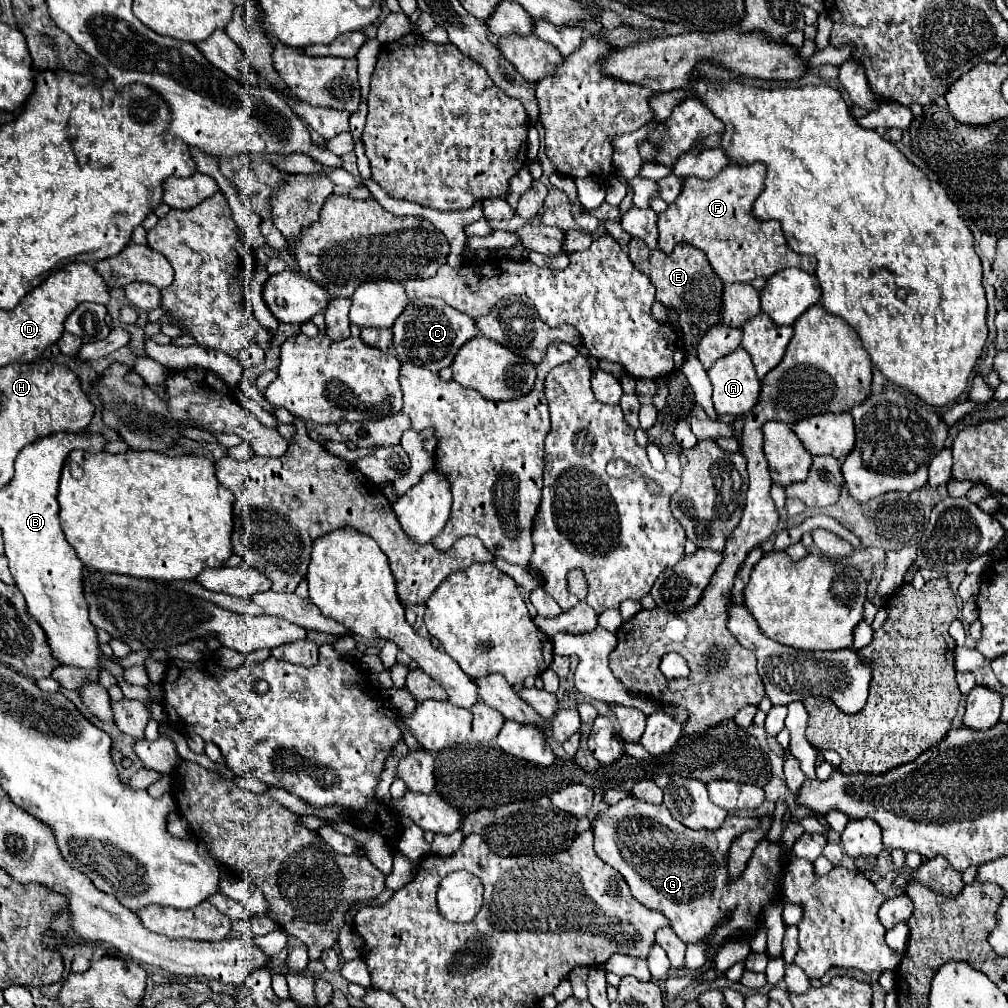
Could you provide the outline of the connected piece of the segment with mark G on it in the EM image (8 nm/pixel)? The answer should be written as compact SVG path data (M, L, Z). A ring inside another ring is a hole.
M629 796L603 810L591 822L591 830L595 836L597 856L627 880L633 896L643 906L665 914L671 920L671 928L685 944L693 944L707 936L729 912L727 920L717 928L717 934L711 940L707 960L711 962L717 944L725 938L751 936L761 924L763 904L781 898L781 848L791 848L793 842L805 832L803 826L789 822L779 844L761 840L745 872L737 880L731 880L727 874L727 852L731 842L741 832L751 830L757 824L759 818L729 816L717 830L691 830L671 818L665 804L655 806Z

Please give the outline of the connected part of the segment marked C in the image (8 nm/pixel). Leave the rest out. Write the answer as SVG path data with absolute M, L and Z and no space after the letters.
M419 298L417 302L409 302L405 310L399 314L397 322L391 326L393 330L393 348L401 362L409 360L417 366L425 366L433 372L449 366L457 354L457 350L471 338L479 334L473 318L461 314L459 310L449 308L441 298Z

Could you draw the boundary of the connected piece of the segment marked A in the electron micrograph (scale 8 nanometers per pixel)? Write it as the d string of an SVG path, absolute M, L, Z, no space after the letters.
M741 346L729 356L719 358L707 374L713 382L713 404L717 414L743 416L757 404L761 382L751 356Z

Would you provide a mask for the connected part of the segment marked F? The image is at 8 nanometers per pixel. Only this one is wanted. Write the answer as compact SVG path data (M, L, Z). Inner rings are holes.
M727 164L721 174L711 180L699 180L695 176L683 178L681 194L669 208L657 214L659 248L671 254L673 244L685 242L703 250L711 262L711 268L725 284L751 282L755 278L771 278L783 268L797 266L809 274L815 272L815 258L793 252L783 236L777 220L759 222L751 216L751 206L765 186L765 164L751 166Z

